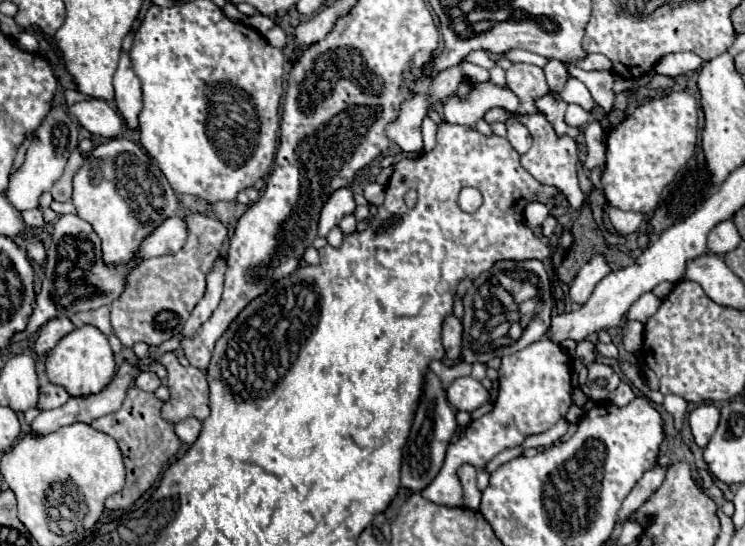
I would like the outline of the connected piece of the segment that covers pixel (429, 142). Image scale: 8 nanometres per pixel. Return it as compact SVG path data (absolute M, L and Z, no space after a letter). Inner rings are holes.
M426 116L422 122L422 137L424 143L424 151L430 151L436 146L436 130L437 126L430 117Z

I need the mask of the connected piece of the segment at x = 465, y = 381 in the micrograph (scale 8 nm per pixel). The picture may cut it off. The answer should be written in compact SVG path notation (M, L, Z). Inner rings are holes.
M458 377L446 389L448 401L458 411L474 411L488 401L488 391L474 377Z

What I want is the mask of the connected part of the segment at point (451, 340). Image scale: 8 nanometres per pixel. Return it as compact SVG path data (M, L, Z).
M448 315L442 323L442 345L446 349L446 357L458 359L458 351L462 345L462 323L456 315Z

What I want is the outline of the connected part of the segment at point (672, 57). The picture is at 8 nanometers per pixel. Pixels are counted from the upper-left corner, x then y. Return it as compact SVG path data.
M680 51L680 53L670 53L666 57L662 57L656 67L654 73L658 75L668 75L668 77L678 77L678 75L686 75L692 71L698 71L702 65L702 59L694 53L688 51Z

